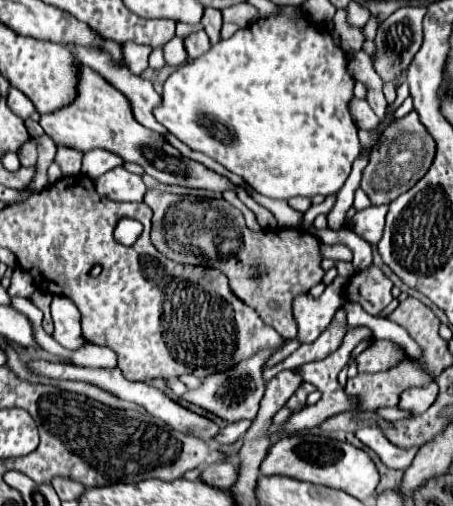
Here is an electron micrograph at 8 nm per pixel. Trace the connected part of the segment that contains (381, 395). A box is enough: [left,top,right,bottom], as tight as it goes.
[347,361,433,409]

